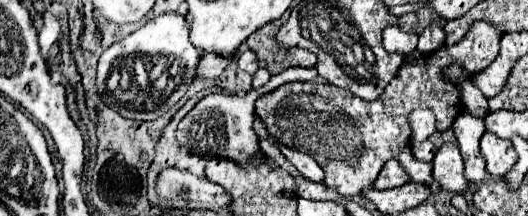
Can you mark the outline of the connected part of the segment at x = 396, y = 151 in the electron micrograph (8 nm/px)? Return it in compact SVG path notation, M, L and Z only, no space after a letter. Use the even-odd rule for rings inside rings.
M484 19L474 21L460 43L444 45L418 59L406 59L384 95L372 103L352 97L350 91L342 91L330 83L286 83L256 101L256 115L278 143L312 153L326 173L326 187L338 191L342 197L352 197L370 189L380 169L390 159L398 159L408 169L414 182L434 189L432 165L414 159L408 147L408 117L414 109L432 109L436 129L441 133L448 131L456 115L462 111L462 101L458 85L444 75L444 69L452 63L460 63L464 73L476 75L496 59L500 37L502 33L492 23Z

